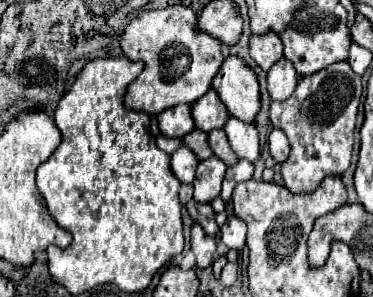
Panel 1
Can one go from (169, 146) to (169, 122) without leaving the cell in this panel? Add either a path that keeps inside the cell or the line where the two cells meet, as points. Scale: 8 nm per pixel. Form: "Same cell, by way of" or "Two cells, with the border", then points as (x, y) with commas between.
Two cells, with the border (161, 135), (170, 138), (182, 139)

